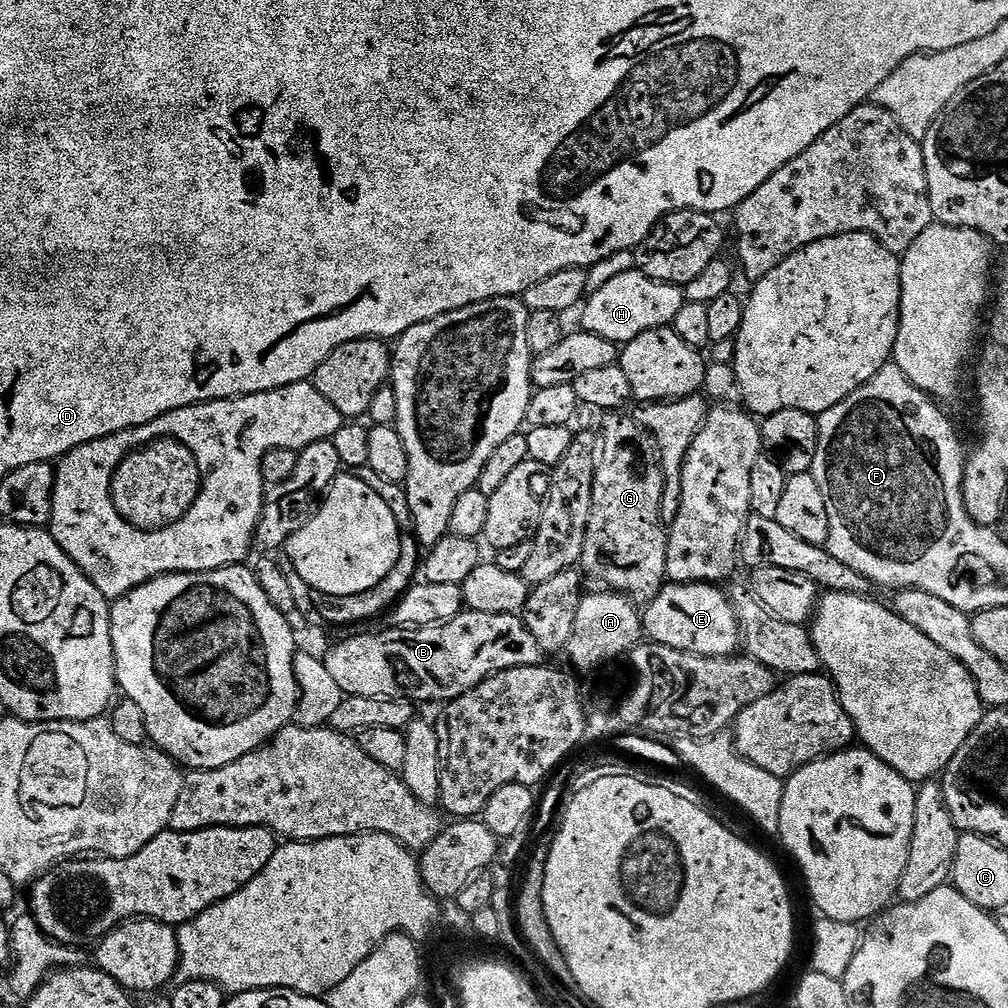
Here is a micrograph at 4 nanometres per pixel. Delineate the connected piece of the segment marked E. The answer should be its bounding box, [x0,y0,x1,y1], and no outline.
[643,582,742,656]

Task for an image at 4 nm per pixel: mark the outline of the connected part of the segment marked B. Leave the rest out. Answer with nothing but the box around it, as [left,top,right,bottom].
[323,610,546,706]

